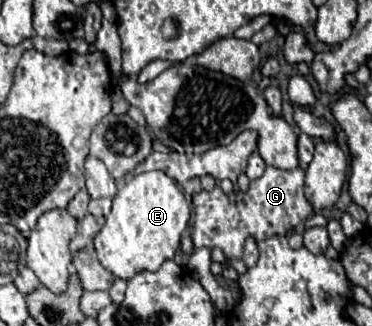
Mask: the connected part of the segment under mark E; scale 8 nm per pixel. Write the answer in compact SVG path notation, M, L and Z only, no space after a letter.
M143 172L123 184L113 198L113 210L95 236L99 262L117 278L129 280L141 270L155 272L179 248L181 232L187 228L191 208L175 180L165 172Z

